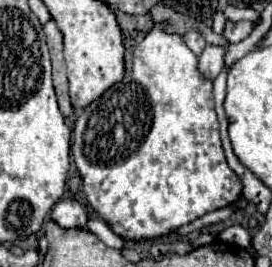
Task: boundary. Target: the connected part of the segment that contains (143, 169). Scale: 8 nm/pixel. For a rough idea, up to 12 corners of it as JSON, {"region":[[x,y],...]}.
{"region":[[153,26],[73,158],[125,240],[243,196],[213,82]]}

